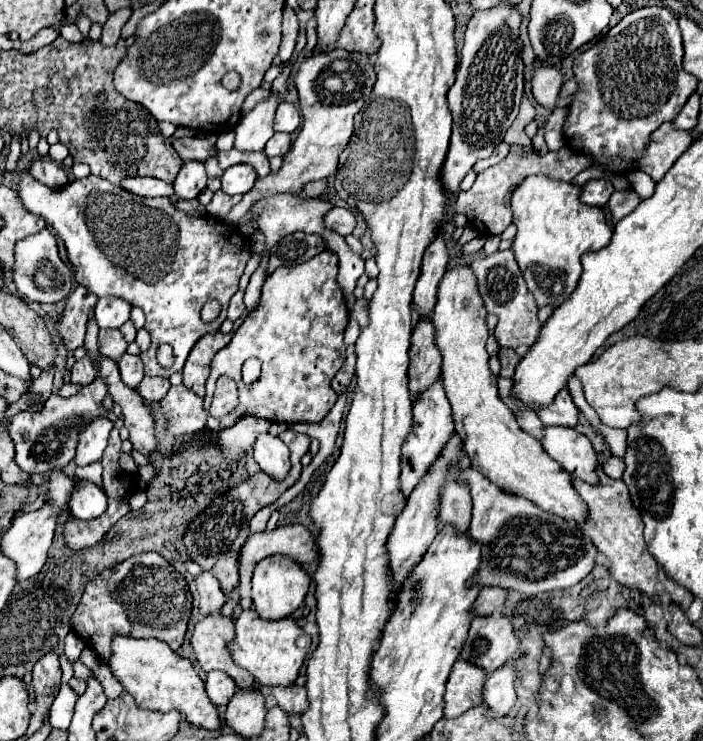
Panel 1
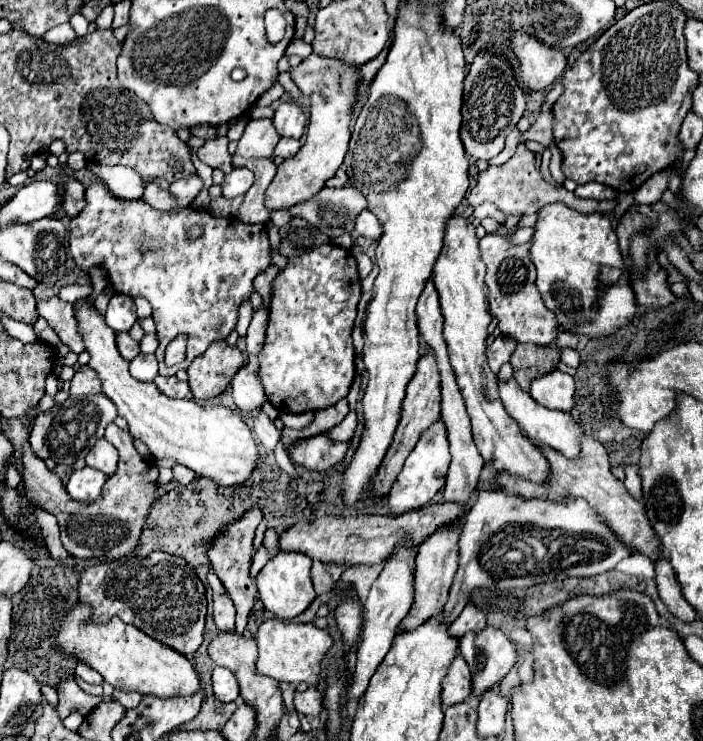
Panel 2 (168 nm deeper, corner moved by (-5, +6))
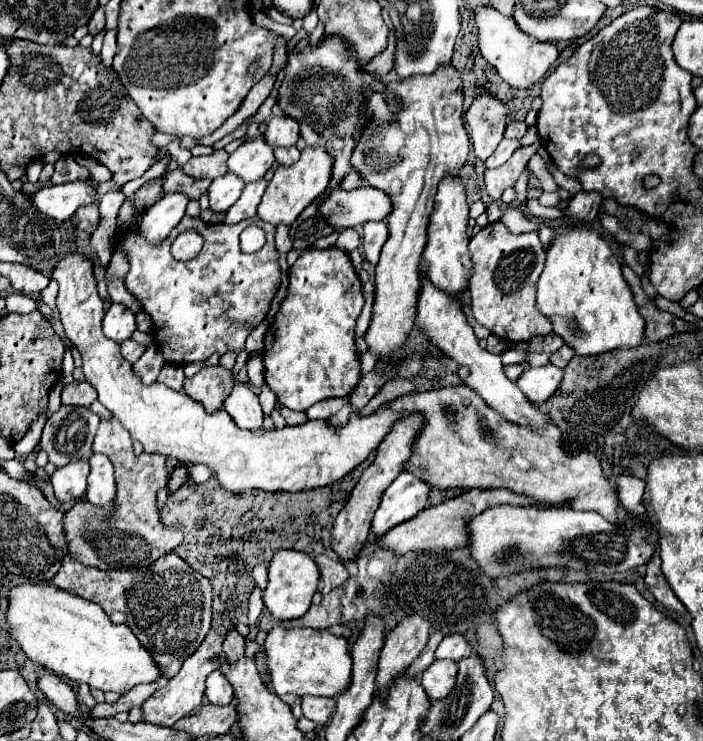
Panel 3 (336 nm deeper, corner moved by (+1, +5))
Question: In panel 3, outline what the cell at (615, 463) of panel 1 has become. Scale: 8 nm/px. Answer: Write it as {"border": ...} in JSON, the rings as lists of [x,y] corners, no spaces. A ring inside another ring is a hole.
{"border":[[[621,475],[621,477],[617,477],[617,489],[619,489],[619,501],[627,511],[645,515],[645,507],[641,503],[641,497],[645,492],[645,481],[637,479],[637,477]]]}

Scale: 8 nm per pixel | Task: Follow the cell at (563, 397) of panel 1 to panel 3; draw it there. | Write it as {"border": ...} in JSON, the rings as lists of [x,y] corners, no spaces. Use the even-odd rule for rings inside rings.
{"border":[[[555,365],[529,367],[517,379],[517,387],[531,403],[543,403],[553,395],[557,385],[561,383],[561,377],[563,377],[563,371],[557,369]]]}

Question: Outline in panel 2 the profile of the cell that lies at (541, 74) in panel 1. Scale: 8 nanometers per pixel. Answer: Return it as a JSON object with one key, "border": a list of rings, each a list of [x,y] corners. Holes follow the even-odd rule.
{"border":[[[513,32],[511,44],[521,64],[521,78],[529,90],[547,90],[563,76],[567,60],[561,50],[549,48],[521,32]]]}

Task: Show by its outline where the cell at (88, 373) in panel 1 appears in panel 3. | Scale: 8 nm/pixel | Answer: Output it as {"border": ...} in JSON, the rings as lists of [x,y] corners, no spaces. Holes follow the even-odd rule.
{"border":[[[73,381],[71,385],[63,387],[61,391],[61,403],[63,405],[77,405],[77,407],[89,407],[97,399],[97,391],[87,381]]]}

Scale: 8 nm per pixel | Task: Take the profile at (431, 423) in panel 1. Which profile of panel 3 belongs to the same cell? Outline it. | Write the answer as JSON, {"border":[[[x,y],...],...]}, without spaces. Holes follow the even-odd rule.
{"border":[[[403,471],[383,493],[373,517],[373,535],[383,537],[391,527],[409,521],[427,505],[429,487],[409,471]]]}

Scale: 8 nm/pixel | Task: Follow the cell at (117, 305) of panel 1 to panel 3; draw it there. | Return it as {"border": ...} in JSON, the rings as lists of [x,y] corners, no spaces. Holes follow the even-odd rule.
{"border":[[[113,303],[103,319],[103,333],[113,339],[115,343],[123,343],[125,339],[129,339],[135,331],[135,315],[131,313],[131,309],[127,309],[125,305],[117,305]]]}

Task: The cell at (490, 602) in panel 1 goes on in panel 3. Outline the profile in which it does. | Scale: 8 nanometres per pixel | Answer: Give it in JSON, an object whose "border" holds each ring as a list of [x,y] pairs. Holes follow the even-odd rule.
{"border":[[[463,635],[445,637],[435,651],[437,659],[449,659],[449,661],[459,661],[461,657],[469,657],[469,655],[471,655],[471,647]]]}

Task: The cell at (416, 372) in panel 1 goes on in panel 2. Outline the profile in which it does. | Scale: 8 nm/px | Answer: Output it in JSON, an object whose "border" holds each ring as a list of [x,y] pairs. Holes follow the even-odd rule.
{"border":[[[427,350],[421,358],[419,358],[419,364],[417,364],[417,372],[413,376],[413,380],[409,382],[407,386],[407,396],[403,400],[403,412],[401,412],[401,422],[397,426],[397,432],[395,432],[395,440],[391,444],[391,448],[387,450],[387,456],[373,480],[373,496],[379,498],[379,496],[385,496],[389,494],[393,482],[397,480],[397,474],[401,472],[401,466],[405,462],[405,458],[409,456],[411,448],[417,444],[421,432],[425,428],[429,428],[437,418],[439,418],[439,410],[441,408],[441,374],[439,374],[439,368],[437,368],[437,360],[435,360],[435,354],[431,350]]]}

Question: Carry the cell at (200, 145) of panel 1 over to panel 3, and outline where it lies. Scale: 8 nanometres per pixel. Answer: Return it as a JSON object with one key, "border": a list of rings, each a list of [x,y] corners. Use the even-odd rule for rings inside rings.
{"border":[[[225,149],[213,151],[207,157],[191,157],[181,171],[193,179],[215,179],[227,173],[227,157],[229,153]]]}

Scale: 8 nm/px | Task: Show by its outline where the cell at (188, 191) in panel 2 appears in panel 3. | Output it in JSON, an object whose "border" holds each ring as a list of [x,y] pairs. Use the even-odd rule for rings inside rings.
{"border":[[[167,193],[163,199],[157,201],[157,205],[149,207],[143,213],[139,233],[151,243],[159,245],[169,237],[169,233],[177,227],[177,223],[185,215],[189,199],[181,197],[181,193]]]}

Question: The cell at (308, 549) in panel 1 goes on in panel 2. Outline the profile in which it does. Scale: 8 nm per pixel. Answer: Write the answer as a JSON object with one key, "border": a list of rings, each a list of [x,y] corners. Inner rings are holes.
{"border":[[[431,504],[425,508],[409,510],[399,516],[377,516],[377,514],[359,514],[349,518],[333,518],[323,516],[315,522],[297,522],[279,534],[279,548],[307,554],[311,560],[331,562],[339,566],[355,566],[355,564],[381,564],[391,552],[393,546],[405,536],[413,544],[421,544],[439,524],[449,524],[463,516],[463,508],[459,504]]]}

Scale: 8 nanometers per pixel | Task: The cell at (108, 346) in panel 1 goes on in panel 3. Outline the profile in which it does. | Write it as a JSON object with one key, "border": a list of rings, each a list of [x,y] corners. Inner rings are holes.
{"border":[[[129,339],[129,341],[123,341],[123,343],[121,343],[121,353],[123,353],[123,357],[125,357],[129,363],[135,363],[135,361],[145,353],[145,345],[135,343],[133,339]]]}

